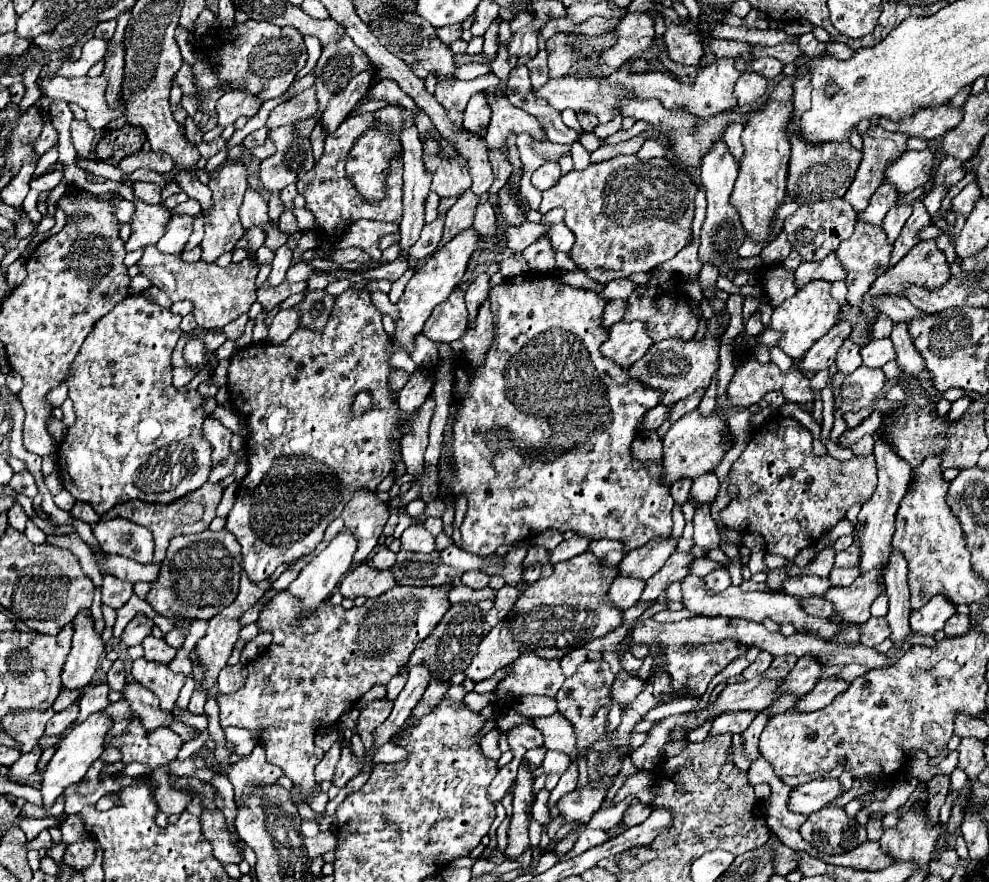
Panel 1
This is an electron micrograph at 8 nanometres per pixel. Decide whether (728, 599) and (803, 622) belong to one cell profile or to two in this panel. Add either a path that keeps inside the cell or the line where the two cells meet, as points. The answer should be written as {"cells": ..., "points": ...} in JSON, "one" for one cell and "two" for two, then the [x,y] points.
{"cells":"one","points":[[767,605]]}

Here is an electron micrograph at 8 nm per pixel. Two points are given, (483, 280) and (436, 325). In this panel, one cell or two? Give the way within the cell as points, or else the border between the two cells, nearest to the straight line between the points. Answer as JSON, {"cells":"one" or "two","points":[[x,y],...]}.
{"cells":"two","points":[[465,291],[464,299],[466,302],[467,310],[469,311],[470,323]]}

